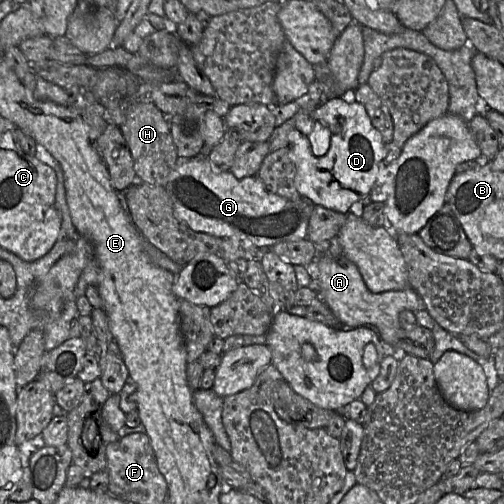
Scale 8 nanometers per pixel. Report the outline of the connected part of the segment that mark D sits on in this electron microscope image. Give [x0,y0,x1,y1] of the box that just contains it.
[289,95,386,214]

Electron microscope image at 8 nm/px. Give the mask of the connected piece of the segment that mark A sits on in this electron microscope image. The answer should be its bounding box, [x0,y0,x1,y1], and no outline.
[317,254,425,348]

